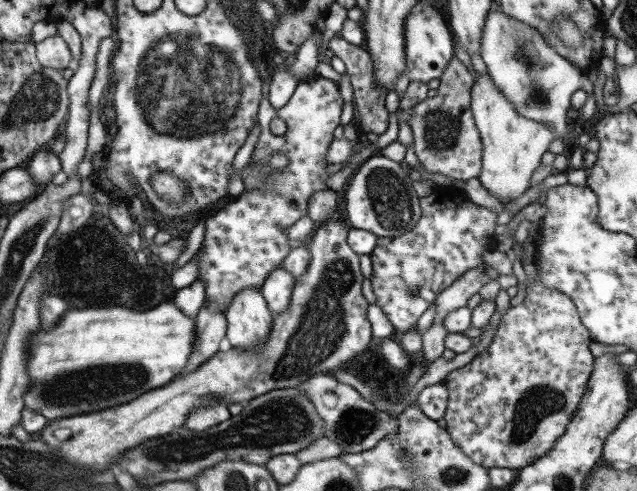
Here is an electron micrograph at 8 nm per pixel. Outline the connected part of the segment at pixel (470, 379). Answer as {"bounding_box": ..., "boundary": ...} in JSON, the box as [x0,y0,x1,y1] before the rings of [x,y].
{"bounding_box":[443,219,594,470],"boundary":[[[541,219],[530,222],[523,247],[522,269],[529,280],[521,303],[509,306],[500,316],[497,332],[486,349],[469,363],[446,374],[443,384],[447,391],[444,420],[446,431],[457,448],[483,468],[515,470],[535,462],[549,452],[555,440],[565,432],[566,424],[577,410],[585,392],[594,357],[589,353],[590,336],[582,326],[576,306],[562,292],[551,290],[538,279]]]}

